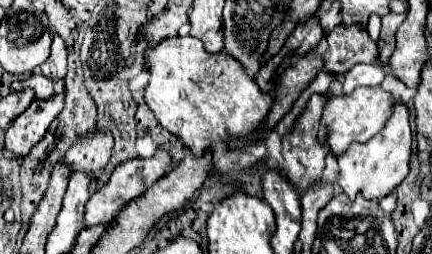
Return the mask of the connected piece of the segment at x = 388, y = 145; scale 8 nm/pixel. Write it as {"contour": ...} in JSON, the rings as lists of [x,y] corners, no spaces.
{"contour":[[[395,101],[395,109],[385,125],[385,133],[377,133],[367,143],[349,145],[349,149],[337,159],[339,169],[341,169],[339,173],[341,189],[349,195],[349,199],[355,199],[357,193],[363,193],[365,199],[383,199],[409,173],[411,143],[413,143],[413,131],[409,125],[409,109],[405,103]]]}

